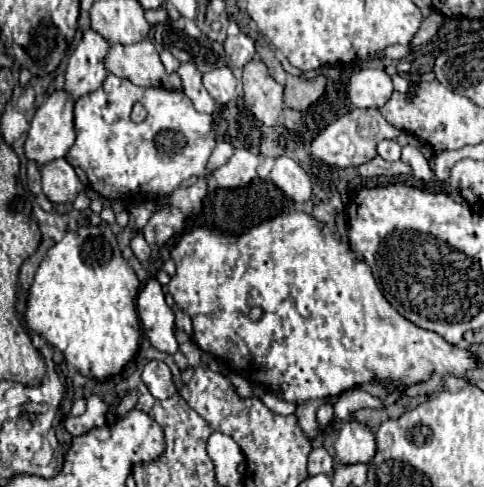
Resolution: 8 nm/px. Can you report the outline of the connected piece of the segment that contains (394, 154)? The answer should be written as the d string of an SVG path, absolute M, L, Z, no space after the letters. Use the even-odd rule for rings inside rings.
M382 139L382 141L378 143L376 151L378 151L378 155L380 155L382 159L386 159L386 161L398 161L402 147L400 147L400 143L396 143L394 139Z

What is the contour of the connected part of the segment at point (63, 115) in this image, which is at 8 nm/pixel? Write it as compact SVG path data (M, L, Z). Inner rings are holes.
M64 89L54 91L36 109L36 115L34 115L32 123L30 123L28 139L24 143L26 157L28 159L34 159L38 165L44 165L48 161L66 157L68 149L74 145L74 139L76 139L76 131L74 131L74 101L70 99L70 95Z

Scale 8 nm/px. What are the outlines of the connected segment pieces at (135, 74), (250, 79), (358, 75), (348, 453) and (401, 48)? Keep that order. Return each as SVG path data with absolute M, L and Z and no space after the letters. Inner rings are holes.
M148 39L134 45L112 45L104 59L104 67L108 73L126 77L140 87L160 87L168 77L156 47Z
M252 59L244 67L244 101L264 125L276 125L282 113L282 85L276 83L262 61Z
M360 67L352 73L348 99L358 109L382 109L392 97L390 75L380 67Z
M350 419L342 423L338 439L334 443L336 461L348 463L368 463L376 453L376 439L372 427Z
M392 45L392 47L388 47L384 51L384 59L388 59L388 61L400 61L400 59L406 59L410 53L412 53L410 45Z

